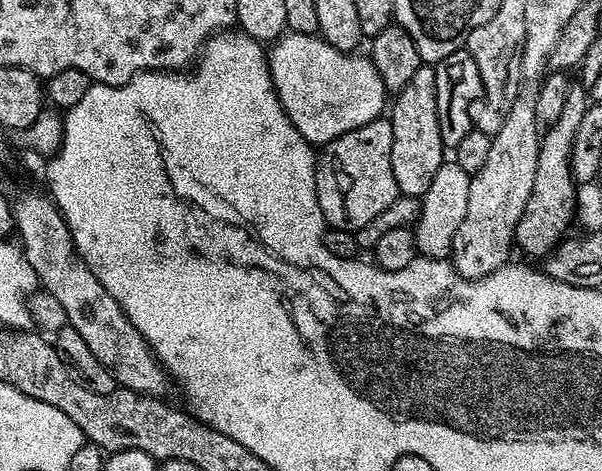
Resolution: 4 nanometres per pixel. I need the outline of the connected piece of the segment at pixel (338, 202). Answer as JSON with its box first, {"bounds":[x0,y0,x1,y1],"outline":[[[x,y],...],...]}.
{"bounds":[316,117,400,233],"outline":[[[388,117],[350,129],[350,133],[342,133],[342,137],[323,144],[316,161],[316,192],[328,227],[353,233],[360,231],[362,225],[370,225],[382,209],[390,209],[390,205],[400,198],[394,181],[394,165],[390,165],[393,145],[394,129]]]}

